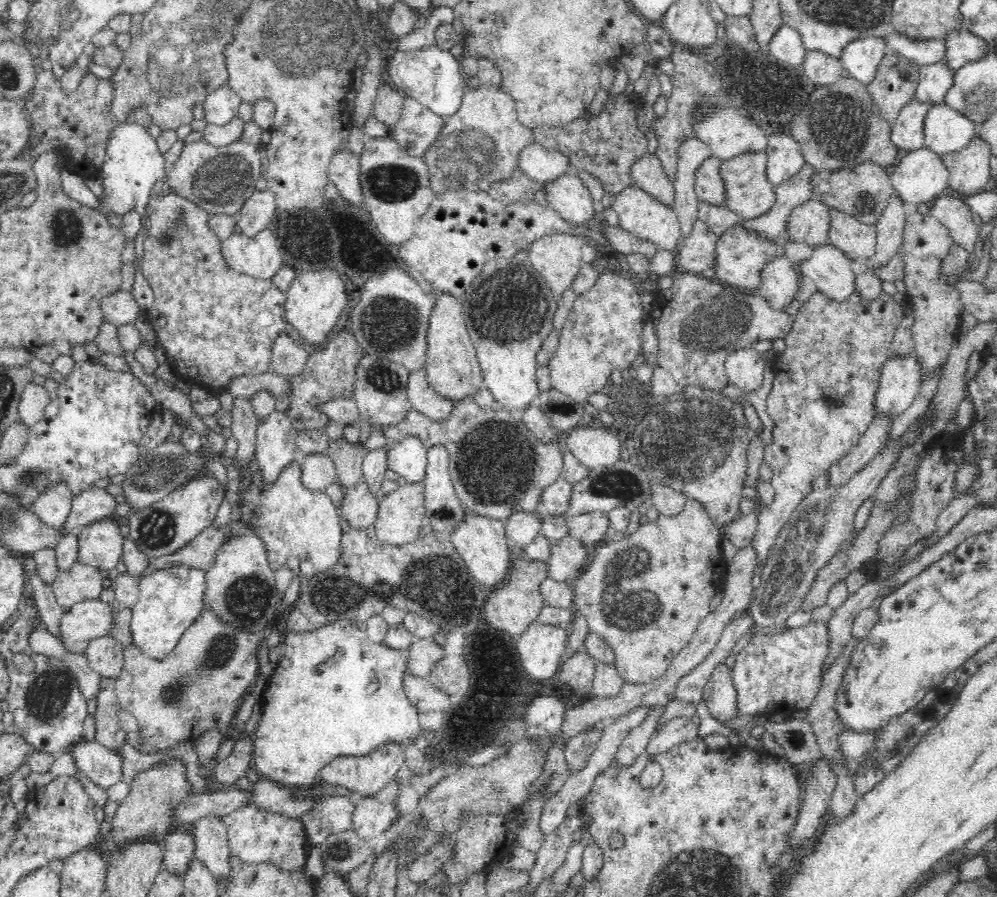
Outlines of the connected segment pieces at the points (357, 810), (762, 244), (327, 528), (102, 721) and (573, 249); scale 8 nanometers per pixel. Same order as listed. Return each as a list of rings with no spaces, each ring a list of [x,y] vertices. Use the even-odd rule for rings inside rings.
[[[374,795],[362,797],[357,796],[352,813],[351,827],[364,838],[370,838],[372,834],[378,834],[386,830],[386,824],[393,824],[396,818],[395,804],[384,805]]]
[[[736,225],[724,232],[716,239],[715,261],[713,264],[715,281],[730,284],[730,286],[742,286],[742,288],[757,288],[761,283],[760,271],[766,261],[773,256],[784,253],[785,239],[778,242],[764,240],[756,233],[750,233],[746,229]]]
[[[252,457],[245,464],[245,472],[239,458],[232,458],[232,468],[238,470],[240,480],[237,494],[240,505],[233,508],[233,521],[239,520],[249,532],[258,535],[264,543],[270,569],[274,572],[293,565],[306,579],[326,572],[337,564],[342,533],[339,510],[323,491],[306,487],[302,480],[300,464],[294,460],[284,466],[273,481],[266,481],[258,459]],[[247,475],[247,484],[241,484]]]
[[[100,675],[97,692],[98,708],[95,714],[95,740],[113,750],[121,758],[120,752],[128,744],[128,734],[120,727],[118,700],[115,692],[115,681]]]
[[[554,232],[554,234],[548,234],[534,240],[528,246],[527,252],[526,262],[544,277],[544,280],[557,298],[564,291],[568,290],[571,280],[576,276],[578,269],[596,258],[596,251],[590,245],[588,238],[580,238],[580,236],[572,236],[572,234],[562,234],[562,232]]]

